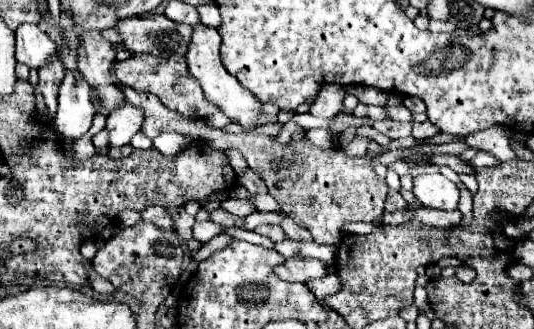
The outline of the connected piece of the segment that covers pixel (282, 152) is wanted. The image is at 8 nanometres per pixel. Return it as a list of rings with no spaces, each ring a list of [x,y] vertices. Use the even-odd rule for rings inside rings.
[[[119,84],[119,88],[125,94],[127,102],[141,108],[145,116],[141,132],[151,140],[161,132],[179,132],[179,134],[191,134],[197,140],[201,138],[203,142],[211,144],[211,148],[217,150],[237,148],[239,152],[243,152],[243,158],[247,160],[249,168],[265,180],[269,194],[277,200],[281,212],[291,216],[295,224],[307,228],[313,234],[315,242],[319,244],[339,246],[339,232],[343,224],[379,222],[385,212],[383,204],[387,196],[387,184],[385,180],[379,180],[375,176],[375,172],[369,166],[371,162],[365,156],[349,158],[341,148],[319,150],[309,140],[297,144],[291,140],[287,146],[281,146],[271,136],[227,134],[219,128],[211,128],[205,120],[189,120],[179,112],[165,108],[153,94],[139,94],[125,84]]]

